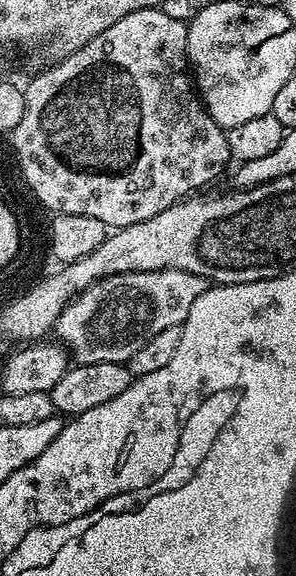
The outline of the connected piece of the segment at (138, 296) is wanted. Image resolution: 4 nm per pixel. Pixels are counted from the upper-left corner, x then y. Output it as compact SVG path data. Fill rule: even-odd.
M179 269L112 275L92 283L65 306L57 319L55 335L62 339L58 340L78 364L128 364L129 359L135 357L151 337L155 337L155 333L180 327L206 286L207 280L203 277Z

